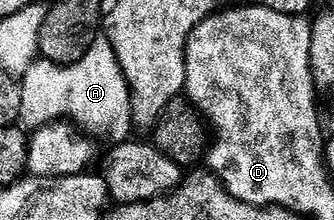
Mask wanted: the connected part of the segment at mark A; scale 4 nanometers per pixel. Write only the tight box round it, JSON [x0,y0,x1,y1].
[20,42,132,142]

